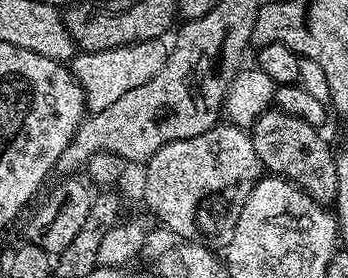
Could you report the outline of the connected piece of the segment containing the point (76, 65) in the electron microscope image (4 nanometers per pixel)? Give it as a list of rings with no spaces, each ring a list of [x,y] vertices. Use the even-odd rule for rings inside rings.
[[[163,39],[147,40],[137,44],[127,44],[121,48],[98,50],[97,52],[77,51],[70,61],[72,73],[84,91],[84,103],[89,113],[106,110],[113,102],[118,102],[122,94],[134,90],[134,86],[142,86],[142,82],[150,82],[158,70],[166,62],[170,51]]]

